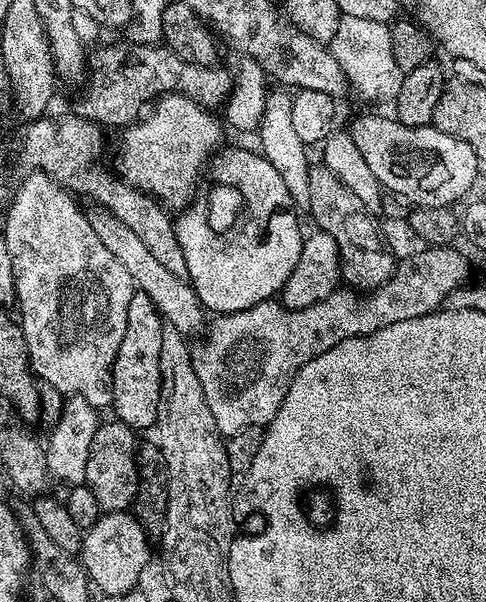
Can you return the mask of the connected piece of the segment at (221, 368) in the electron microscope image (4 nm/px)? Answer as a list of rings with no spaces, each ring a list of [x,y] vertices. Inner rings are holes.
[[[428,246],[424,253],[418,254],[417,257],[401,259],[396,265],[395,272],[392,277],[382,285],[381,288],[371,289],[367,294],[357,294],[352,290],[337,290],[332,292],[325,299],[325,304],[316,306],[316,309],[309,309],[308,312],[300,312],[295,315],[291,313],[290,308],[281,306],[275,299],[264,300],[260,304],[250,306],[241,312],[226,312],[215,317],[216,320],[207,325],[206,331],[203,333],[204,341],[200,345],[195,345],[192,348],[192,361],[194,362],[194,370],[198,374],[198,378],[202,382],[202,390],[206,394],[206,406],[210,406],[210,414],[214,414],[214,422],[218,426],[221,436],[227,438],[233,436],[238,430],[246,430],[253,426],[266,426],[274,418],[274,414],[282,406],[282,402],[286,398],[286,390],[290,386],[290,382],[294,382],[294,378],[298,374],[298,370],[302,370],[302,366],[306,366],[309,357],[315,355],[315,352],[321,349],[328,348],[330,344],[334,344],[341,337],[351,335],[351,332],[366,332],[371,328],[376,328],[376,325],[383,324],[384,327],[390,326],[394,322],[406,322],[406,318],[422,318],[426,314],[437,311],[447,301],[448,295],[461,287],[469,279],[468,276],[468,260],[460,252],[455,252],[457,249],[452,246]]]

